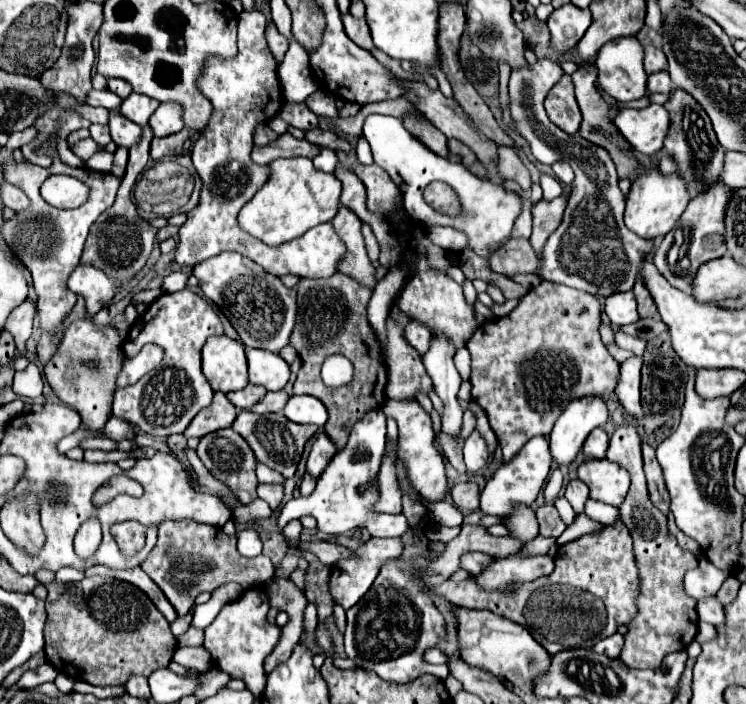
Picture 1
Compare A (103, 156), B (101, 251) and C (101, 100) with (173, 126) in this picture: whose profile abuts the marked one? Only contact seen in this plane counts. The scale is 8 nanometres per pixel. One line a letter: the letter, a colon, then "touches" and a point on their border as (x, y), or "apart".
A: apart
B: touches (152, 129)
C: apart

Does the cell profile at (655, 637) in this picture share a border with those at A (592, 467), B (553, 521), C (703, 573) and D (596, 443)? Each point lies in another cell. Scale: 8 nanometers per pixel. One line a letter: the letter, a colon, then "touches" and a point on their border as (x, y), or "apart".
A: touches (628, 475)
B: apart
C: touches (683, 579)
D: touches (607, 447)

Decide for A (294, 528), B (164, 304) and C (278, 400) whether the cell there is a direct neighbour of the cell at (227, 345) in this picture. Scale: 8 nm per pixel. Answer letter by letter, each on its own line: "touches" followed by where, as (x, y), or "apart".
A: apart
B: touches (200, 362)
C: apart

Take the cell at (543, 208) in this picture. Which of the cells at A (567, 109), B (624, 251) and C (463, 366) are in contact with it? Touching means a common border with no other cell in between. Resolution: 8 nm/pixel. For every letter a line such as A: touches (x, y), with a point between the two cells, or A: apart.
A: apart
B: touches (556, 226)
C: apart

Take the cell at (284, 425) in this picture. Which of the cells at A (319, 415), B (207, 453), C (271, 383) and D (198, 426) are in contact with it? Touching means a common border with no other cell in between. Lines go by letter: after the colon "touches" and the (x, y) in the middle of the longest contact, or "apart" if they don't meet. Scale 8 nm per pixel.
A: touches (299, 422)
B: touches (246, 443)
C: apart
D: touches (234, 418)

